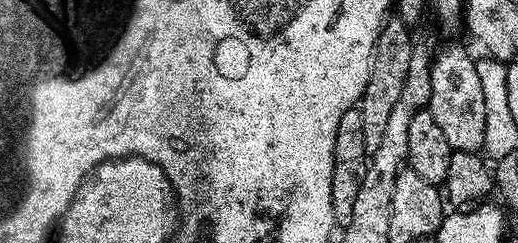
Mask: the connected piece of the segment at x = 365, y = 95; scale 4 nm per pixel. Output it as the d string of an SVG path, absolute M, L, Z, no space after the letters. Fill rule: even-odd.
M390 16L385 19L377 43L373 49L373 62L369 65L367 76L367 88L363 88L359 109L363 116L363 140L366 151L379 148L379 139L387 125L387 119L395 109L395 103L399 100L399 92L403 92L403 80L407 80L407 68L411 68L411 56L415 49L415 43L411 35L410 27L399 16Z

